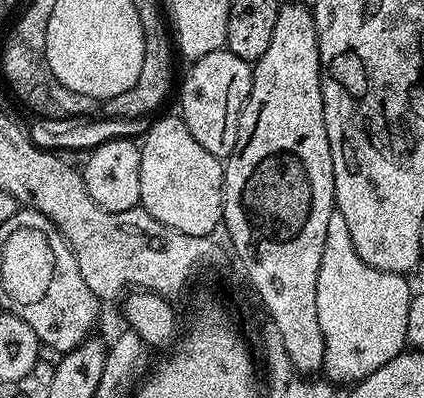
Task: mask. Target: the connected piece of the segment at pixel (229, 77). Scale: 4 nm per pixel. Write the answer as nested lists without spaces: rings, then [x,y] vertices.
[[[224,49],[205,53],[205,57],[194,60],[188,67],[191,68],[179,91],[178,110],[182,121],[204,149],[209,149],[213,157],[226,161],[241,142],[239,122],[251,92],[252,64],[237,57],[237,53]]]

